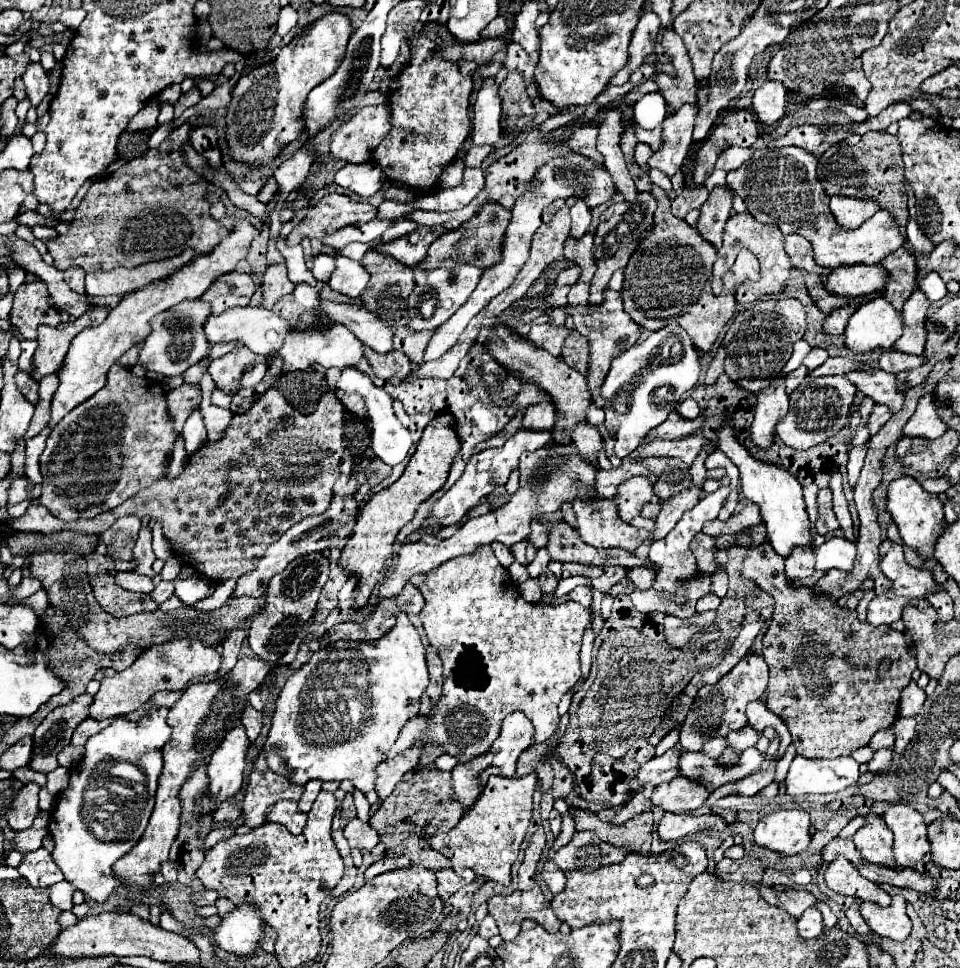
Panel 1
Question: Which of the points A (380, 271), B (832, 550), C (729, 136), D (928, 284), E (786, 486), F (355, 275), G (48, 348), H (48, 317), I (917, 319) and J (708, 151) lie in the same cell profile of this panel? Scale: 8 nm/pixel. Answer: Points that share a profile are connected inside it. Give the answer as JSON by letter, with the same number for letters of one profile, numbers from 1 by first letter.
{"A":1,"B":2,"C":3,"D":4,"E":5,"F":6,"G":7,"H":8,"I":9,"J":3}

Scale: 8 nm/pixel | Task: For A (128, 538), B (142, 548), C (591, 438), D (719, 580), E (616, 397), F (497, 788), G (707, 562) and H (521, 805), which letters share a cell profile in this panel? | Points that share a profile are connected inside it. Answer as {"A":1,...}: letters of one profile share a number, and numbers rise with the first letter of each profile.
{"A":1,"B":2,"C":3,"D":4,"E":5,"F":6,"G":7,"H":6}

